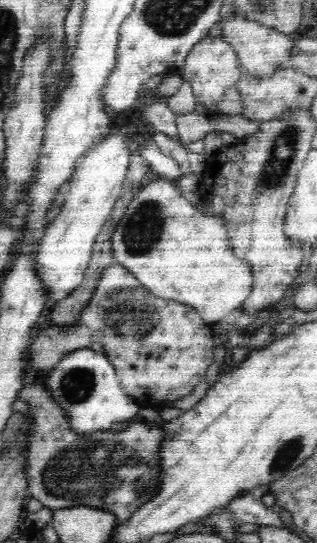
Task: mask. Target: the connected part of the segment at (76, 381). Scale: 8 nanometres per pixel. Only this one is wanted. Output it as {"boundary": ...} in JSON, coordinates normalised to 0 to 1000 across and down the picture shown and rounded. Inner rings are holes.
{"boundary":[[[243,643],[164,678],[139,702],[164,733],[215,768],[224,790],[256,801],[300,794],[375,792],[438,764],[442,746],[401,727],[369,705],[366,678],[325,648]]]}

